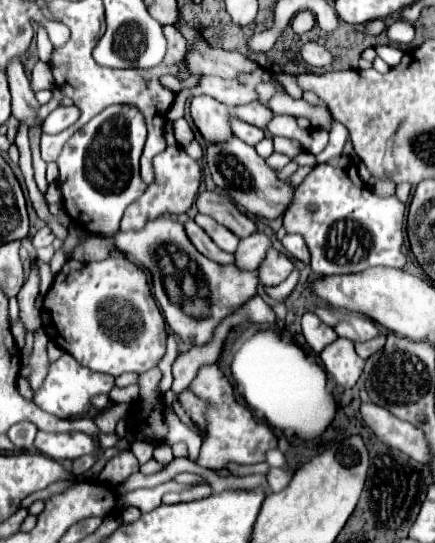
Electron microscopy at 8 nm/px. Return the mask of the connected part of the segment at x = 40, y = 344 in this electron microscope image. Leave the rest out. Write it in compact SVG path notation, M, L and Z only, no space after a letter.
M36 330L36 336L34 336L34 348L28 356L22 358L22 368L28 368L30 370L30 386L32 390L36 392L36 388L40 388L40 384L44 382L44 376L48 374L48 366L50 366L50 360L46 356L46 344L48 344L48 336L44 334L44 330Z

